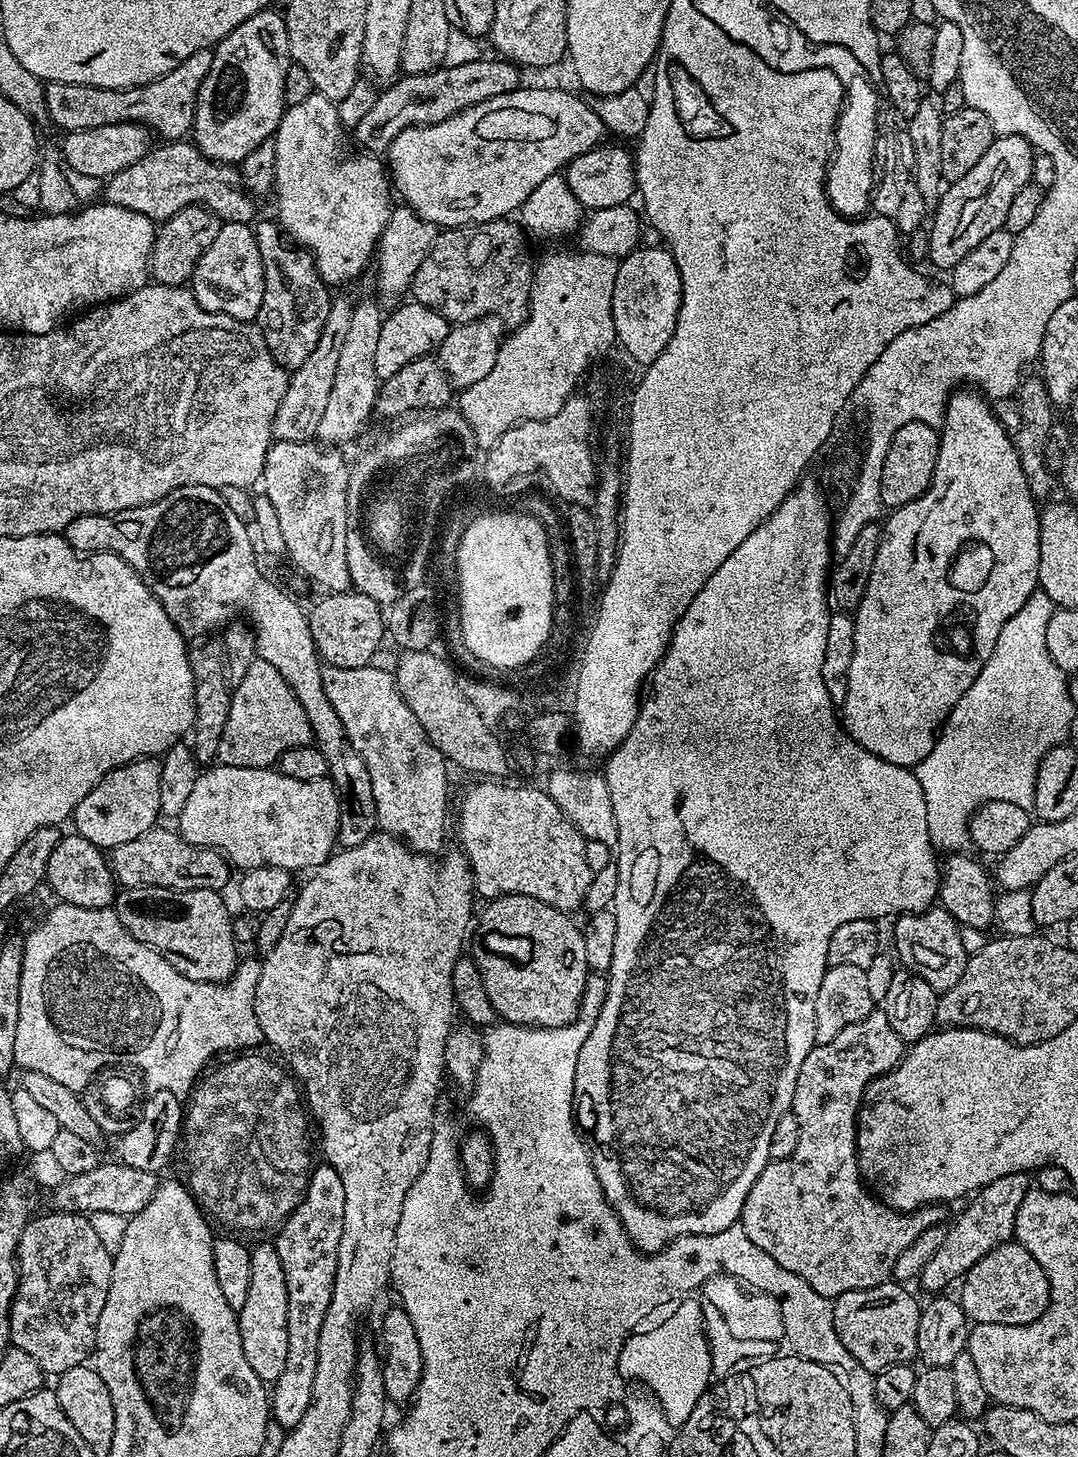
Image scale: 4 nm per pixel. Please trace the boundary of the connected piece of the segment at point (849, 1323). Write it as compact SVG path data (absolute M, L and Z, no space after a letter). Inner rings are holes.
M885 1282L866 1290L850 1290L832 1300L834 1330L838 1338L842 1338L842 1346L846 1346L846 1350L858 1358L862 1367L874 1374L886 1370L886 1366L912 1364L917 1359L918 1318L922 1304L904 1288L907 1287L900 1282Z

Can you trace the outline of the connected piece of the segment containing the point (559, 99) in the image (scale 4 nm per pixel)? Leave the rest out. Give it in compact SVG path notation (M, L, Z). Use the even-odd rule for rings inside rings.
M521 86L515 88L510 94L500 94L498 98L478 102L478 106L470 106L442 122L415 124L413 128L402 130L402 134L398 134L398 138L394 138L394 142L389 146L386 153L386 168L394 181L395 191L396 188L400 191L400 196L404 199L401 201L407 207L412 208L426 222L435 224L437 229L440 230L485 224L491 220L502 220L511 217L524 205L526 198L530 198L530 194L534 194L534 190L538 190L538 186L542 186L542 182L546 182L546 178L555 176L561 170L567 169L571 160L586 154L591 148L601 147L603 140L600 139L606 136L602 118L598 118L595 107L591 103L587 104L583 100L583 98L585 99L583 95L580 96L575 96L574 93L567 92L564 88L527 88L527 86Z

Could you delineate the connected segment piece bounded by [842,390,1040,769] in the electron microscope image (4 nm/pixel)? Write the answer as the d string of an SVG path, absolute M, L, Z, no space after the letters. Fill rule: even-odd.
M960 390L957 391L949 400L948 408L944 412L943 428L940 432L940 449L938 450L938 462L934 466L934 474L932 475L932 484L925 490L921 496L914 502L910 502L906 506L895 509L883 521L882 531L880 533L880 545L878 546L878 558L874 558L874 570L870 570L870 582L864 591L862 602L856 608L854 619L854 658L850 658L850 666L848 667L848 689L846 690L846 702L842 706L842 723L848 736L854 742L858 742L866 750L870 750L870 754L874 754L878 758L882 758L886 762L894 762L894 766L902 766L903 768L915 769L916 765L921 764L926 758L926 754L930 754L930 750L936 745L936 738L941 728L944 727L944 721L948 719L950 710L958 702L958 698L962 698L962 694L966 694L966 690L970 690L970 686L974 686L974 682L983 673L986 662L990 658L990 654L994 654L994 642L998 642L998 634L1002 634L1002 626L1006 626L1006 622L1010 622L1010 618L1014 618L1014 614L1018 612L1026 604L1033 592L1038 588L1038 542L1040 541L1040 512L1038 511L1038 501L1030 494L1030 486L1026 482L1026 474L1022 474L1022 462L1020 455L1016 453L1016 442L1010 433L1003 428L999 419L993 412L993 405L979 391L976 390Z

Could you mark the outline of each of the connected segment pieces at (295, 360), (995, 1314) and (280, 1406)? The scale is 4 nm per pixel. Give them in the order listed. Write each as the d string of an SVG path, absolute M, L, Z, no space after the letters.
M275 219L258 224L254 231L258 254L262 254L264 263L264 293L255 323L264 333L270 354L279 364L295 370L306 362L306 358L310 358L310 354L318 346L333 297L328 296L329 285L316 273L311 255L295 243L289 242Z
M999 1244L986 1258L980 1258L959 1281L958 1299L972 1324L1022 1326L1034 1322L1052 1301L1046 1270L1034 1262L1034 1254L1021 1244Z
M327 1162L317 1163L308 1178L308 1189L304 1191L304 1201L289 1214L288 1220L274 1236L278 1258L282 1258L282 1270L286 1274L288 1349L286 1350L286 1367L270 1388L270 1416L275 1423L277 1420L284 1430L291 1430L298 1422L302 1422L302 1414L306 1414L306 1406L312 1397L318 1334L322 1330L322 1318L326 1318L326 1310L332 1301L332 1283L336 1278L336 1251L338 1242L344 1233L345 1210L346 1194L342 1187L342 1178L338 1178L338 1174Z

